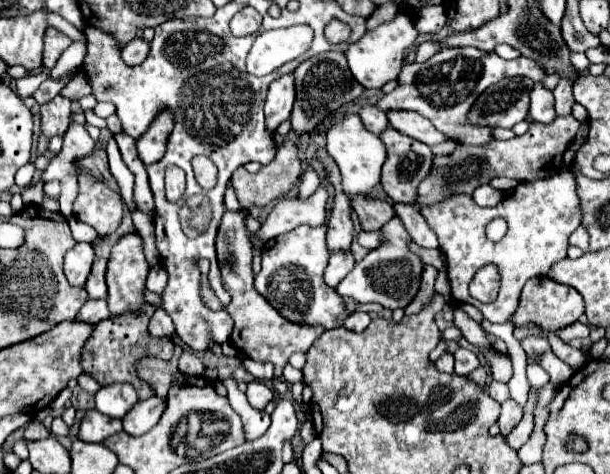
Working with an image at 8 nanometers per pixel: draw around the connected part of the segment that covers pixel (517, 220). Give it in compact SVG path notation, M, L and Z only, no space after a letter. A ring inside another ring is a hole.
M566 169L550 179L540 179L534 183L518 183L516 193L504 197L496 207L480 207L472 195L452 195L442 203L420 209L432 231L438 235L440 249L448 259L448 277L452 285L452 297L458 303L470 303L482 311L491 323L508 323L518 309L518 297L524 283L530 277L548 275L550 267L558 259L566 257L568 237L582 223L580 197L576 193L576 179ZM502 217L508 223L508 231L500 241L488 241L486 225ZM484 265L496 265L502 275L502 287L494 303L480 303L470 297L468 283L474 273Z

